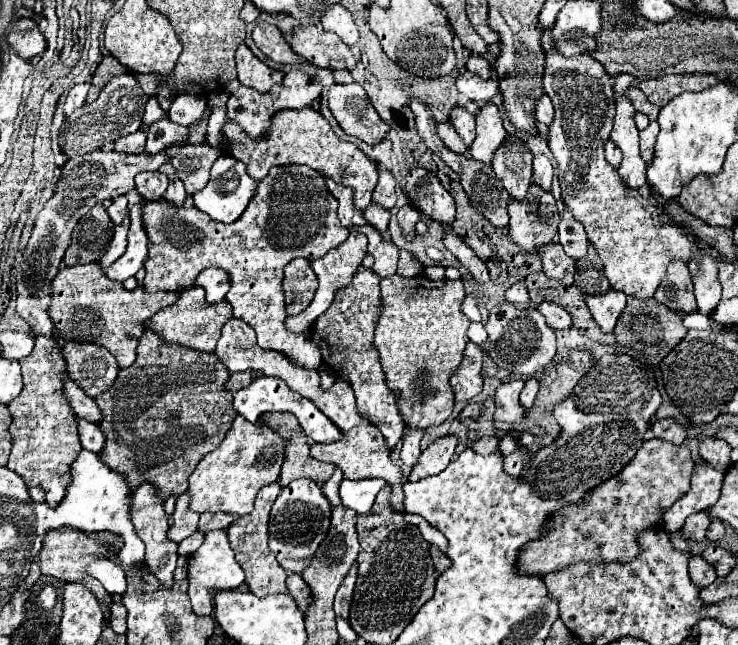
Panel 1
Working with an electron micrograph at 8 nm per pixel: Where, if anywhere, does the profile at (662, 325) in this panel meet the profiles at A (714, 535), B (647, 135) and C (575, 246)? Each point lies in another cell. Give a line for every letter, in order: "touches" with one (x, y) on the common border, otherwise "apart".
A: apart
B: apart
C: apart

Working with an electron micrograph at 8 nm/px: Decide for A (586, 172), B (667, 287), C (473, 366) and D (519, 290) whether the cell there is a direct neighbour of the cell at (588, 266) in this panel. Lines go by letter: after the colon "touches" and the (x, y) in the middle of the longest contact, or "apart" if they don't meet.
A: touches (601, 262)
B: apart
C: apart
D: apart

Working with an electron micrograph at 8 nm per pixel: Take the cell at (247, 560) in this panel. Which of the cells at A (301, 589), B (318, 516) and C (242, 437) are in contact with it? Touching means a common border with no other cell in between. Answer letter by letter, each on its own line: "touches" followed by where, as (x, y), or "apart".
A: touches (286, 582)
B: touches (268, 535)
C: touches (255, 498)

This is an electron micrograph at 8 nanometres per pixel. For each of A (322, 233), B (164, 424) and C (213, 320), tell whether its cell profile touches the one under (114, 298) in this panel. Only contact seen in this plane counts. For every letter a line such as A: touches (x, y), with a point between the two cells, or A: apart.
A: touches (159, 290)
B: touches (135, 351)
C: touches (161, 309)

